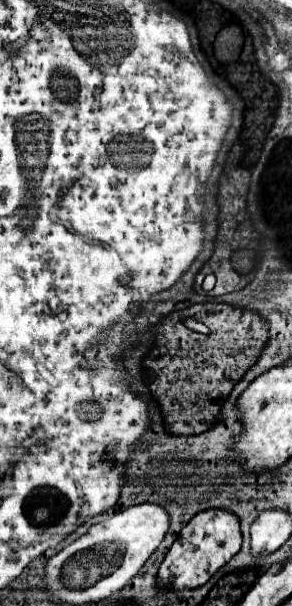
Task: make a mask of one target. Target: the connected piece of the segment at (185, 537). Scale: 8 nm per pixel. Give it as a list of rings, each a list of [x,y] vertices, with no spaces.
[[[207,509],[197,513],[179,533],[173,547],[169,549],[161,569],[159,569],[159,585],[167,589],[191,589],[201,587],[209,581],[209,577],[225,565],[237,551],[241,549],[241,527],[239,517],[225,509]]]

